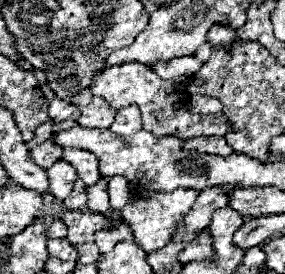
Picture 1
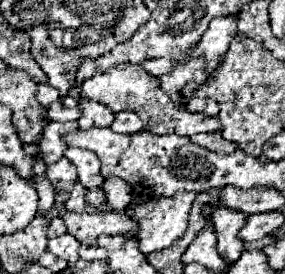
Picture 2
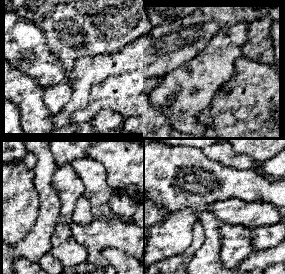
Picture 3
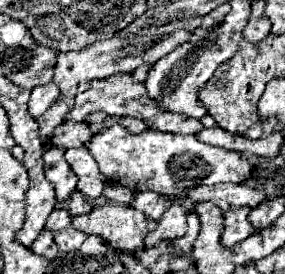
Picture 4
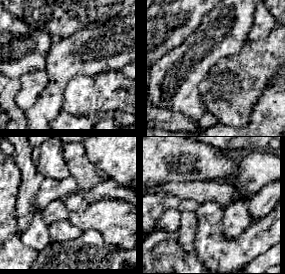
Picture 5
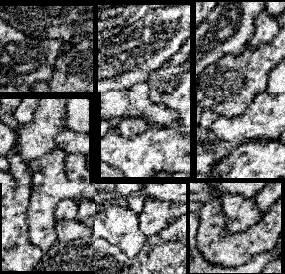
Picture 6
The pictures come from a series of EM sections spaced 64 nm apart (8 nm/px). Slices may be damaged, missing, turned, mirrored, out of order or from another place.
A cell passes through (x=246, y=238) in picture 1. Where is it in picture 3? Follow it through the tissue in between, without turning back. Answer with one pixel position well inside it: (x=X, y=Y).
(x=270, y=236)

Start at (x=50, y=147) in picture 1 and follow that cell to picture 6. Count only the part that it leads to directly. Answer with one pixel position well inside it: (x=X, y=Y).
(x=71, y=142)

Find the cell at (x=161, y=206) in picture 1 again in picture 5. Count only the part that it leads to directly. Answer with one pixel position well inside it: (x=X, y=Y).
(x=170, y=222)

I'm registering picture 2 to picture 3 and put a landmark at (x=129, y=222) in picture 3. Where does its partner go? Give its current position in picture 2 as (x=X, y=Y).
(x=124, y=210)

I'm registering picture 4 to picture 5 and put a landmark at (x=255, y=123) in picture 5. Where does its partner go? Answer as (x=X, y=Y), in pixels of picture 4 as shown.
(x=251, y=125)

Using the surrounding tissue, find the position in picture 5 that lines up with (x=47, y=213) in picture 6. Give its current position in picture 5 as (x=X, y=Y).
(x=38, y=212)

